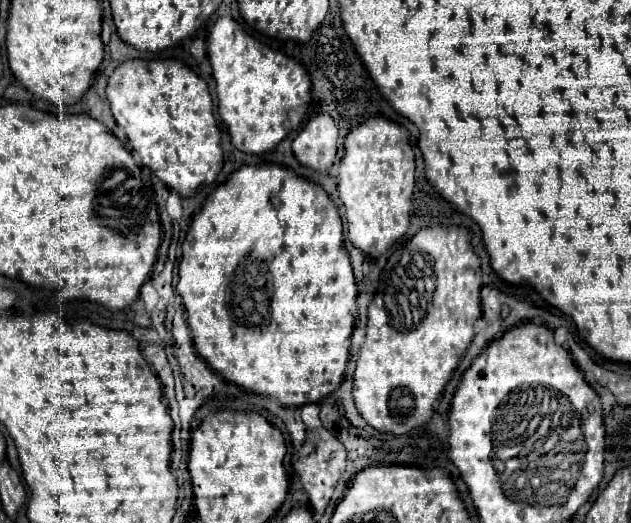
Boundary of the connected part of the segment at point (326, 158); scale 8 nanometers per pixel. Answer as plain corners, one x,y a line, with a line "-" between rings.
314,114
292,142
292,152
302,166
328,172
336,160
338,126
328,114

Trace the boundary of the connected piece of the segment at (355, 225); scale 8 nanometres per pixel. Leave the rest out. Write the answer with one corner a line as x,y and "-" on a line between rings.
370,116
366,122
358,124
348,132
344,142
344,158
338,172
338,194
346,208
348,236
352,244
364,254
376,258
384,254
400,236
408,230
410,200
414,190
414,150
410,146
410,132
402,124
396,124
384,116

